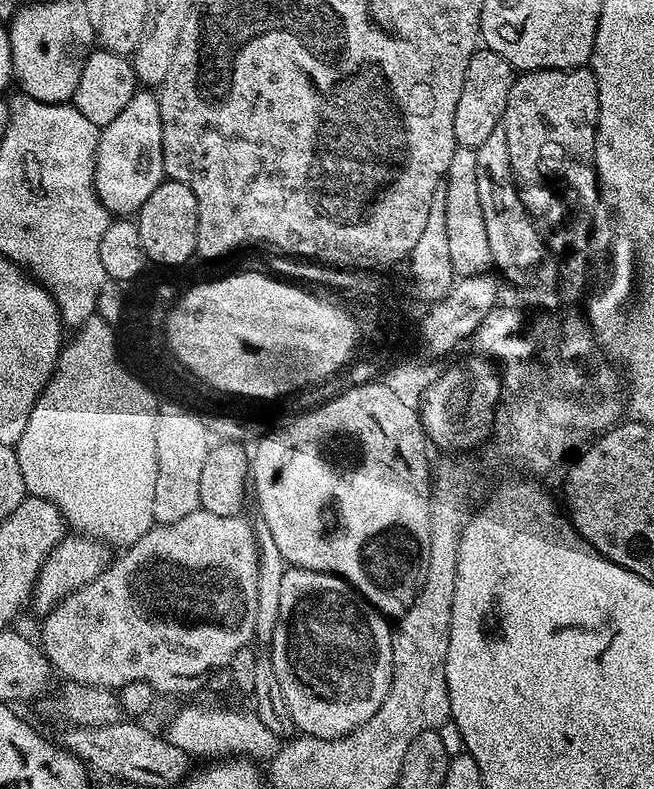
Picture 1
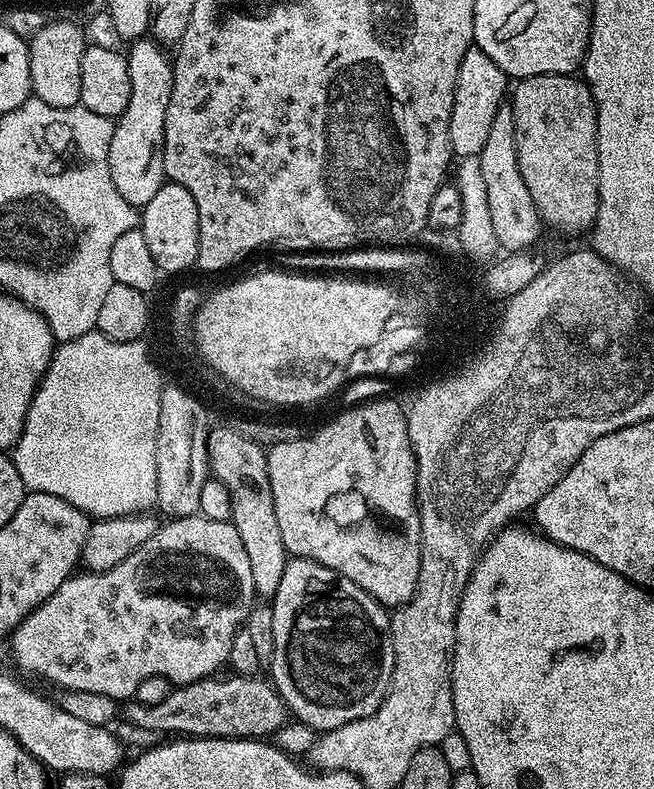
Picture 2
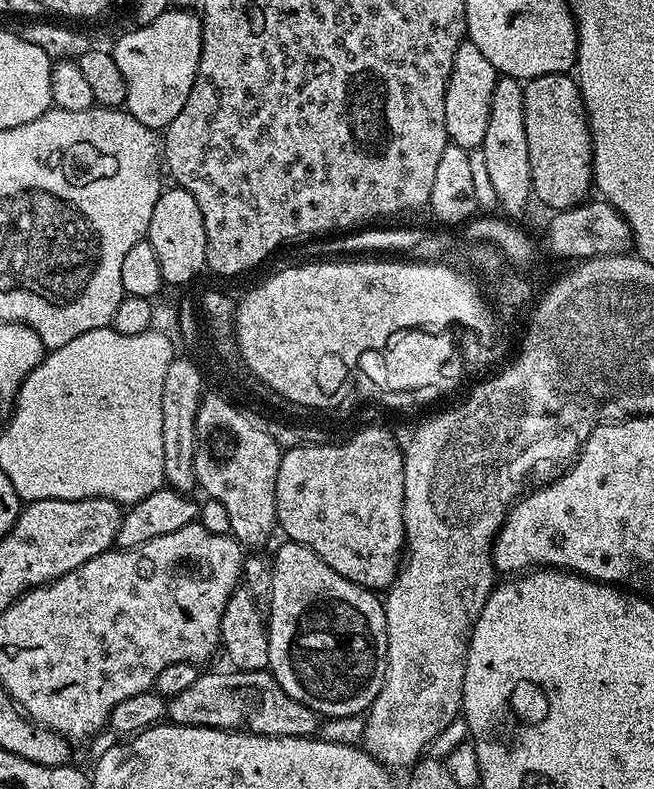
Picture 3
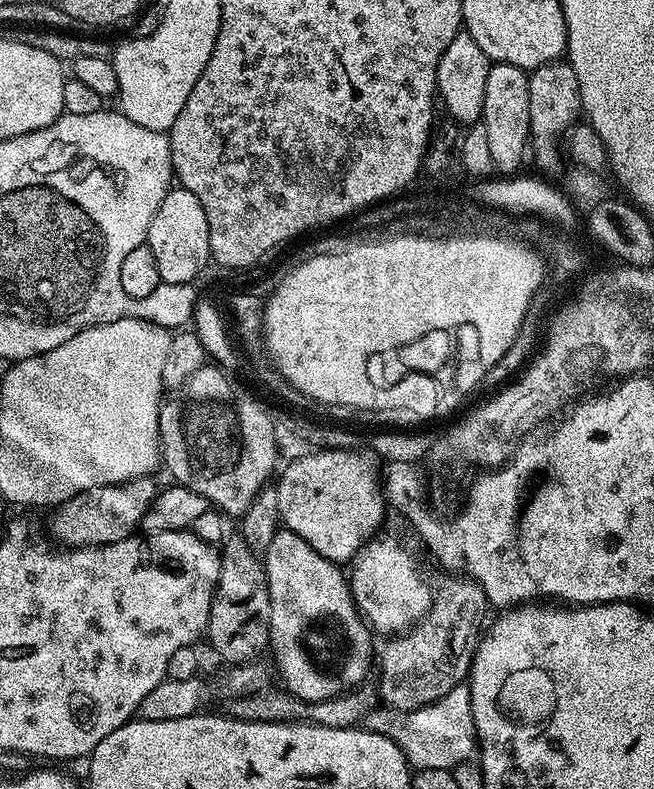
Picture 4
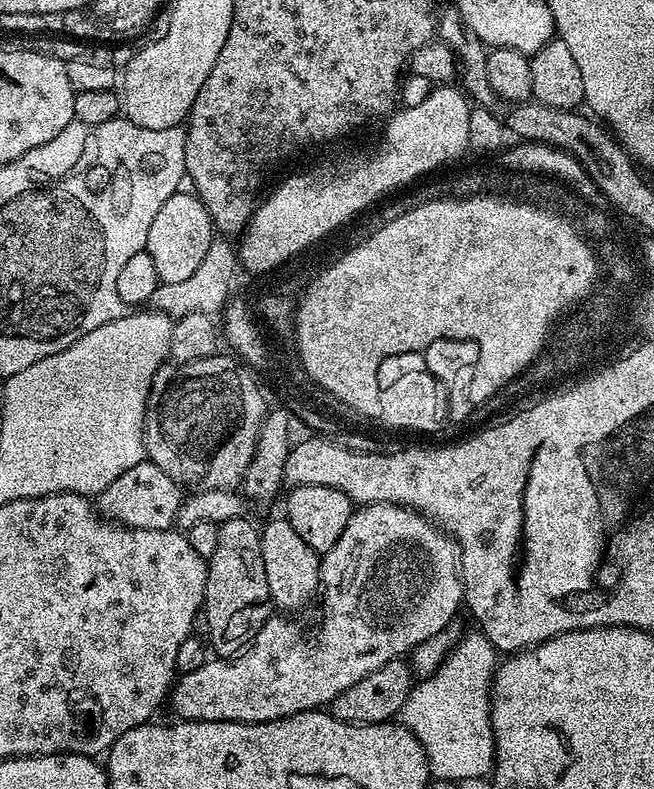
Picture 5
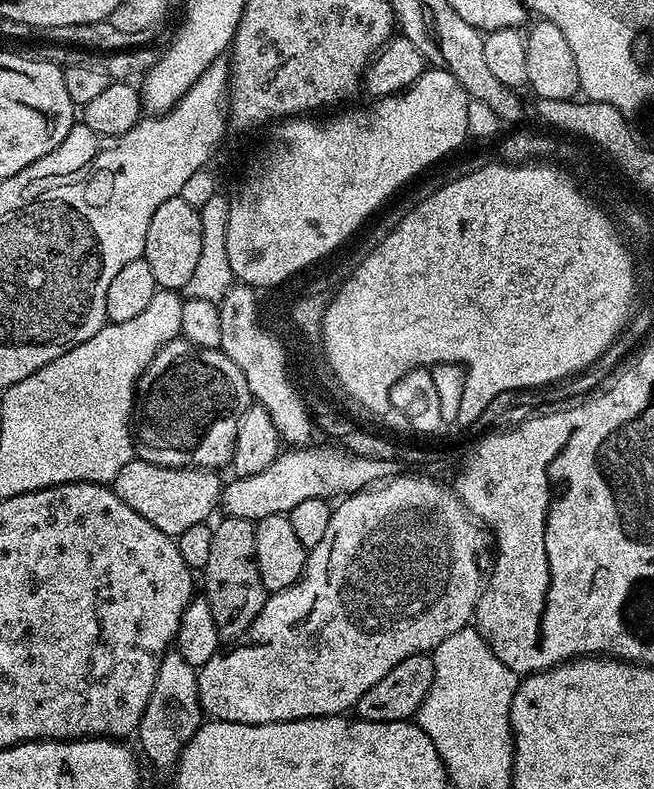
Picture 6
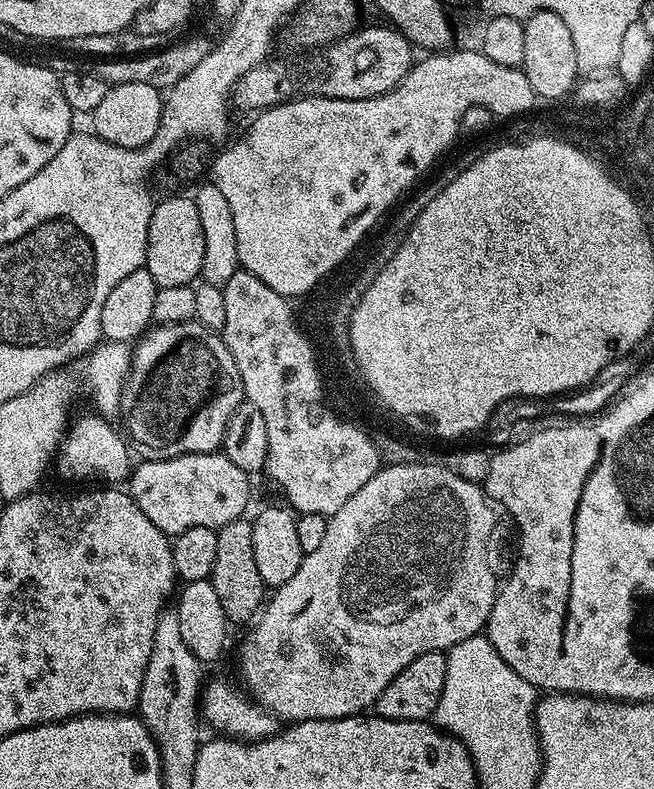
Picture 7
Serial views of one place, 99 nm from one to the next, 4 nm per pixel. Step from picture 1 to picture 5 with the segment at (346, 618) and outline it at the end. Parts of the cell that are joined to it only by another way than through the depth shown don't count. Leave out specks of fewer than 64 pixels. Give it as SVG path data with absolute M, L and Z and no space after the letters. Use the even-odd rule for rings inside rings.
M287 518L272 520L263 525L260 533L260 549L262 562L266 562L266 582L270 586L272 603L277 609L300 608L303 604L313 603L320 586L321 557L298 534L294 534L294 526L290 526Z

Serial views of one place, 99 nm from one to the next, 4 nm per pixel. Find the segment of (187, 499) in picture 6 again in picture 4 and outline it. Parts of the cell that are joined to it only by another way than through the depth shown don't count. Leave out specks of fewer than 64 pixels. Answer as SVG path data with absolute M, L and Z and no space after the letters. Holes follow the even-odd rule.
M143 476L127 480L125 484L107 484L90 488L87 492L78 492L74 498L70 498L65 504L59 505L56 517L52 520L52 536L61 540L61 545L73 548L100 548L103 544L122 542L130 535L133 535L143 525L144 515L150 510L150 506L156 500L158 484L155 484L152 476Z

